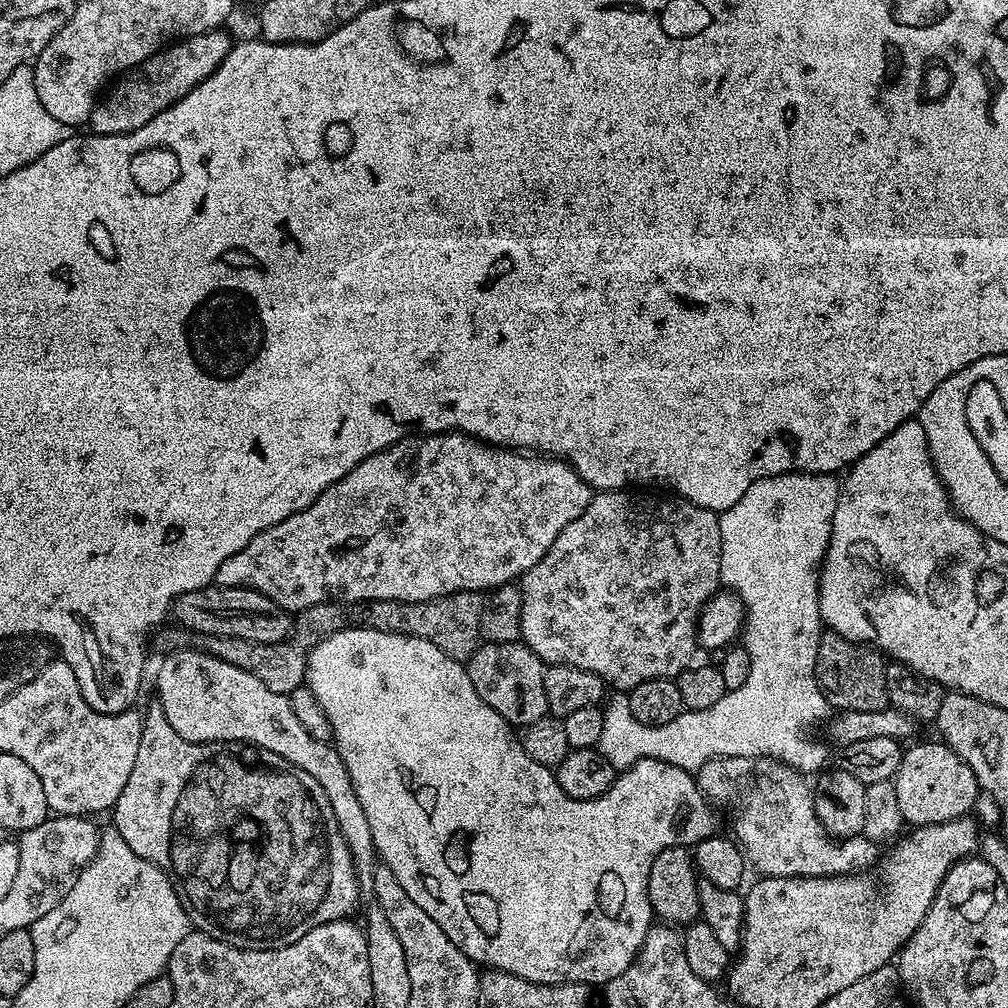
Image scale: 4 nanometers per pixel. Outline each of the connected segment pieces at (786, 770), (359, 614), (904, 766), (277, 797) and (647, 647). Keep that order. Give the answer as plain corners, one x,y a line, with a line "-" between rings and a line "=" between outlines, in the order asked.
716,756
701,766
695,773
696,785
705,801
717,809
729,808
736,812
731,835
744,857
747,867
761,877
765,876
846,876
860,874
881,859
877,841
868,840
863,834
833,838
816,817
816,807
812,801
814,792
801,773
794,771
780,760
770,760
766,756
=
455,592
426,602
365,600
315,604
295,617
291,633
282,642
263,644
250,642
246,638
210,636
206,640
206,651
212,656
222,658
224,662
230,662
230,666
246,670
246,674
254,674
254,678
258,678
258,682
266,682
266,687
274,690
274,694
287,696
305,683
308,655
314,650
314,646
318,646
318,642
322,642
330,634
353,626
426,638
426,642
434,642
434,646
450,654
450,658
466,662
482,643
480,623
484,601
485,597
478,592
=
913,743
905,747
904,757
894,777
902,818
912,826
960,820
977,807
976,795
982,792
974,778
974,770
970,770
970,766
962,762
962,758
958,758
958,754
954,754
947,744
935,743
=
152,702
148,709
143,709
144,729
142,742
138,742
138,758
134,758
134,770
130,770
130,778
126,778
126,786
122,794
118,794
118,802
110,810
111,823
116,832
126,838
126,846
138,854
138,858
146,858
146,862
158,865
167,874
172,885
176,887
178,898
184,907
185,917
193,929
199,930
226,942
235,948
250,950
266,950
267,948
285,948
302,934
310,934
314,926
322,926
326,922
351,917
356,903
360,900
362,889
352,864
352,855
342,838
342,830
338,830
338,822
334,818
334,809
330,806
330,798
326,798
326,790
314,782
306,770
286,762
278,754
265,748
257,748
254,744
241,744
238,740
215,740
209,744
191,744
182,738
166,722
164,711
159,703
=
600,490
592,497
586,510
558,538
554,538
554,546
542,554
542,558
529,572
525,572
518,581
522,598
522,618
520,619
520,640
545,665
565,664
578,666
578,670
590,670
590,674
598,674
605,685
616,690
630,690
647,680
666,680
675,678
693,663
692,655
698,651
697,620
705,604
721,587
720,563
722,562
722,530
720,517
708,508
698,506
694,502
677,498
672,494
651,496
651,491
632,492
636,490

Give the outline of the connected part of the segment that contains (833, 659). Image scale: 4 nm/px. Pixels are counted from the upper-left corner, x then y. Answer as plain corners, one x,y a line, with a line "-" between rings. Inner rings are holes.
825,631
818,642
816,681
820,684
829,709
861,712
889,707
885,663
885,657
867,643
855,644
853,640
842,638
842,634

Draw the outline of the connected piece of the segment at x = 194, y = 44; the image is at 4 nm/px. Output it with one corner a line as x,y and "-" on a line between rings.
224,30
203,32
169,43
163,50
154,53
149,60
143,60
136,68
123,73
97,99
87,127
97,136
113,136
133,132
138,130
138,126
146,126
150,118
162,114
162,110
186,98
186,94
194,90
194,86
210,78
210,74
218,70
218,66
232,49
233,43
233,37
228,37

